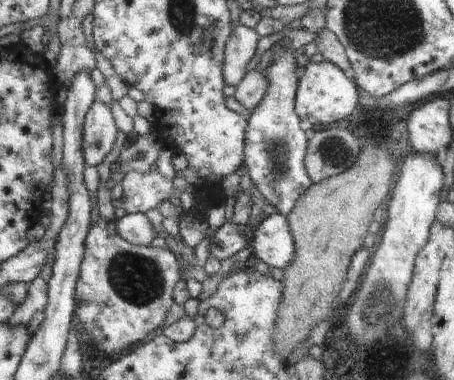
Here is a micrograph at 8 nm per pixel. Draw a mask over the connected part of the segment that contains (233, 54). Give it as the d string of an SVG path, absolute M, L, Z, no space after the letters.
M235 25L234 32L226 43L224 74L226 83L237 87L247 75L247 65L257 53L260 35L254 28Z

